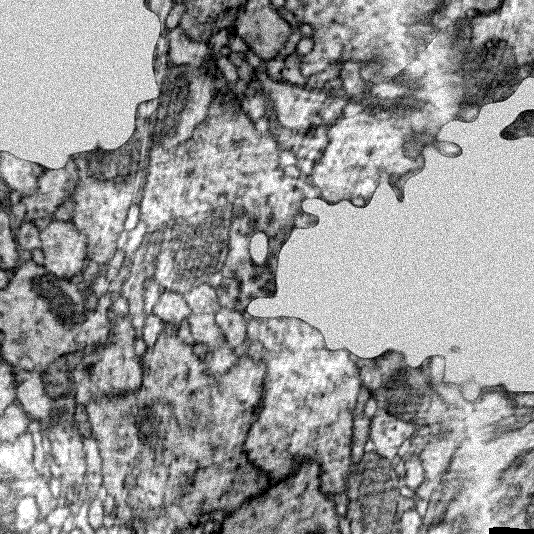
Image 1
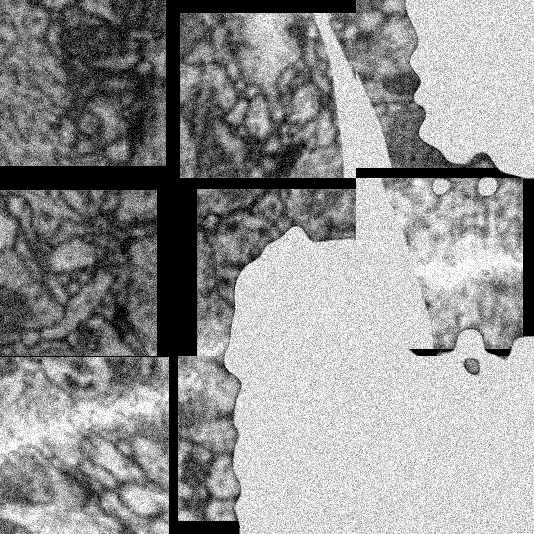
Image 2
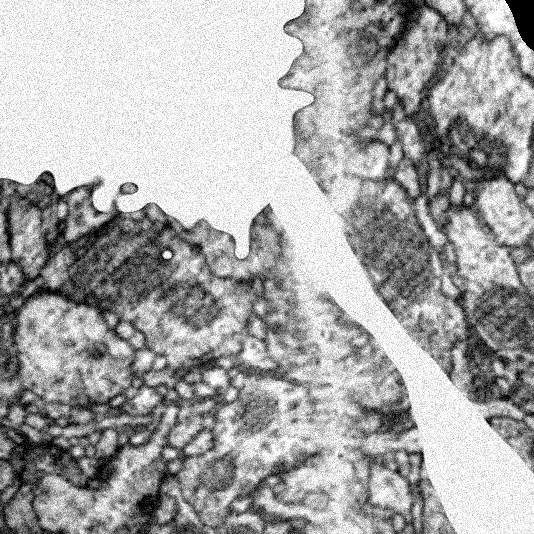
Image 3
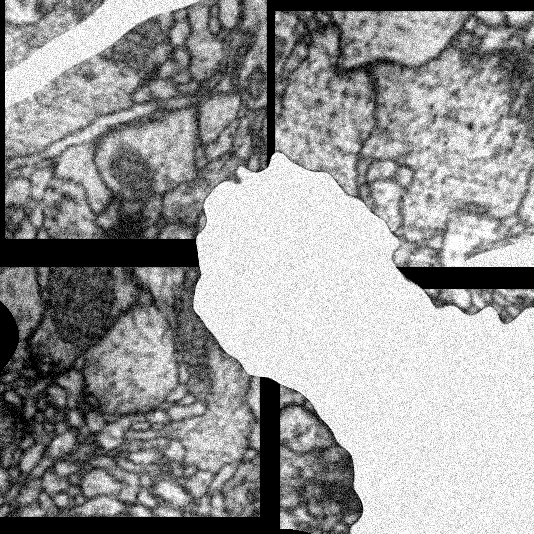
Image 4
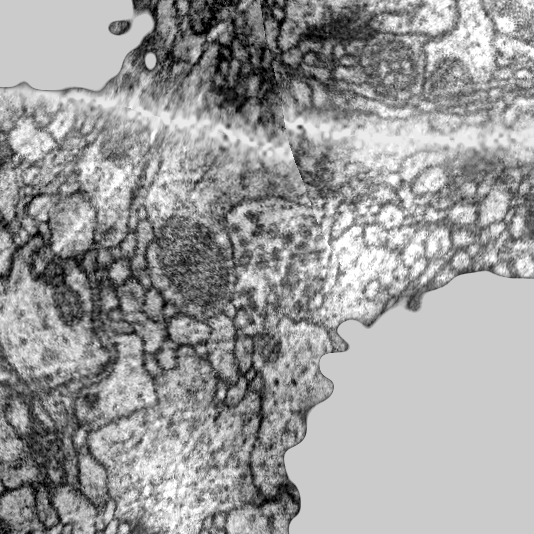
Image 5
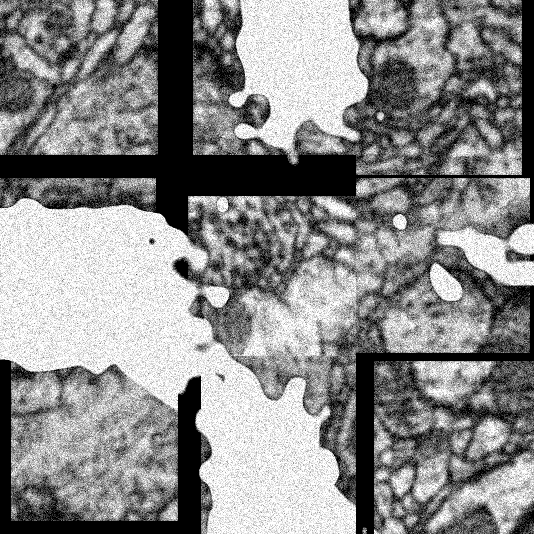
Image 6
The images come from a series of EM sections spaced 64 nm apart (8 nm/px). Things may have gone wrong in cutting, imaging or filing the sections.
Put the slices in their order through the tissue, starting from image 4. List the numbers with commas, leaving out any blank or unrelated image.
4, 6, 5, 1, 3, 2

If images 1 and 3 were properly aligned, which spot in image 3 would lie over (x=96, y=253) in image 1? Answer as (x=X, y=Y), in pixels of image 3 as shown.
(x=471, y=230)

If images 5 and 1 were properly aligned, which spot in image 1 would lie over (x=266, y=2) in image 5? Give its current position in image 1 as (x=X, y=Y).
(x=288, y=33)

